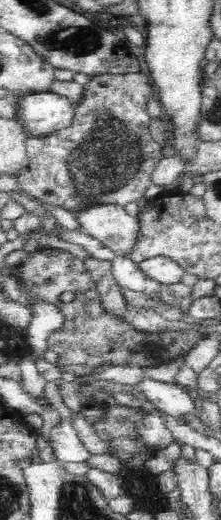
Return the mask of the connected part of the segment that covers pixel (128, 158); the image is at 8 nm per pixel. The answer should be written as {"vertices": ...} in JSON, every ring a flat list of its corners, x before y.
{"vertices":[[140,71,137,73,129,74,98,74,94,76,87,82,87,84,82,86,84,91,82,92,82,97,77,101,72,103,73,116,69,126,62,128,61,130,56,130,55,132,49,133,44,137,29,137,27,139,27,155,29,155,29,167,26,167,22,173,17,177,17,186,19,189,27,192,29,197,35,198,41,204,49,204,49,206,55,206,55,208,63,208,67,212,71,212,74,216,81,213,82,211,88,210,92,207,112,205,119,206,125,209,127,204,131,202,138,203,141,198,145,195,145,192,149,186,153,184,152,172,155,166,161,161,161,159,166,155,164,148,160,145,158,146,151,136,149,131,149,122,152,119,147,113,146,105,151,98,156,98,154,87,150,83,150,75,146,71]]}

